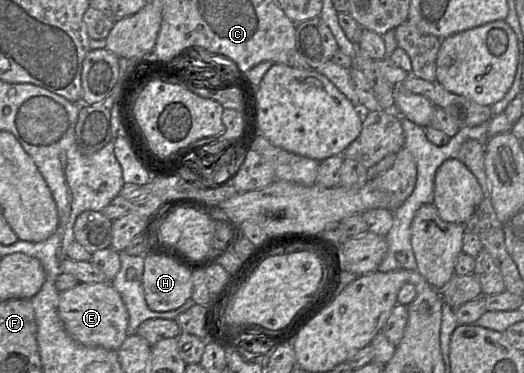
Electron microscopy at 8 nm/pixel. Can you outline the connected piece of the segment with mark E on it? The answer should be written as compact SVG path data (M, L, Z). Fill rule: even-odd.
M79 282L73 288L60 292L58 312L68 334L83 345L118 350L128 336L129 313L110 282Z

